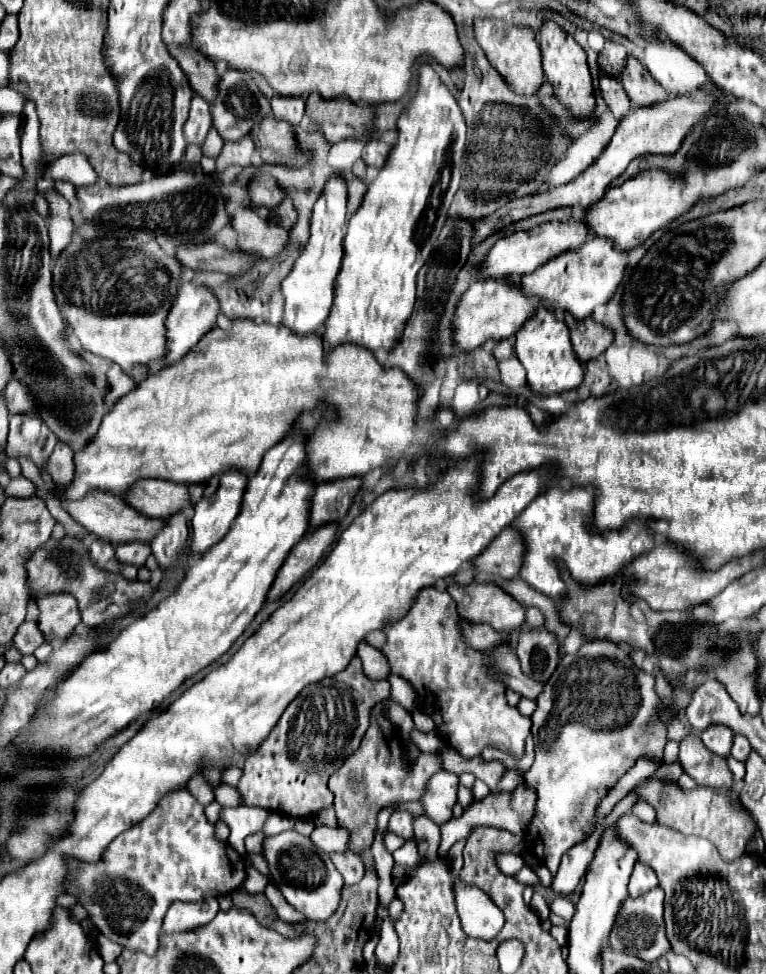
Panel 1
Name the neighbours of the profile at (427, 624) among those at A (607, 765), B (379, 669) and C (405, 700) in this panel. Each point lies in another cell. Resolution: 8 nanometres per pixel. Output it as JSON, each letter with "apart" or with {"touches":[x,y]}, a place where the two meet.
{"A":{"touches":[531,725]},"B":{"touches":[385,659]},"C":{"touches":[403,679]}}

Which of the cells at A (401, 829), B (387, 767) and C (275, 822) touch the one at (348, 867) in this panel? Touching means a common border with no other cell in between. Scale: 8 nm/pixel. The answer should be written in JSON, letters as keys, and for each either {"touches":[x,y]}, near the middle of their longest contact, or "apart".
{"A":"apart","B":{"touches":[352,851]},"C":"apart"}

